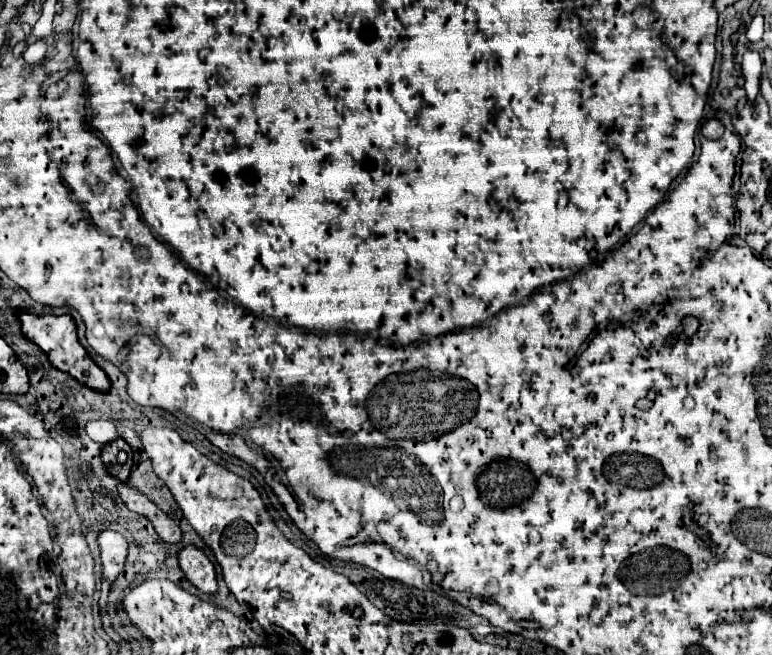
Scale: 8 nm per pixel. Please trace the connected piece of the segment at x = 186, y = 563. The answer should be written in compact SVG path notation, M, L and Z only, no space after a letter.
M185 546L179 552L179 566L185 572L185 578L205 594L217 594L215 568L209 558L195 546Z

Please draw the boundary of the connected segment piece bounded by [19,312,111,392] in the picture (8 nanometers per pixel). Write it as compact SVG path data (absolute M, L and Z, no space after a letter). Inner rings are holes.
M23 312L19 316L21 326L23 326L23 334L35 342L51 360L51 364L63 372L67 372L69 376L73 376L77 382L85 384L87 388L91 386L97 392L109 392L111 384L107 380L107 374L91 360L91 356L87 354L87 350L79 344L77 338L77 330L75 330L75 322L71 316L35 316L29 312Z

